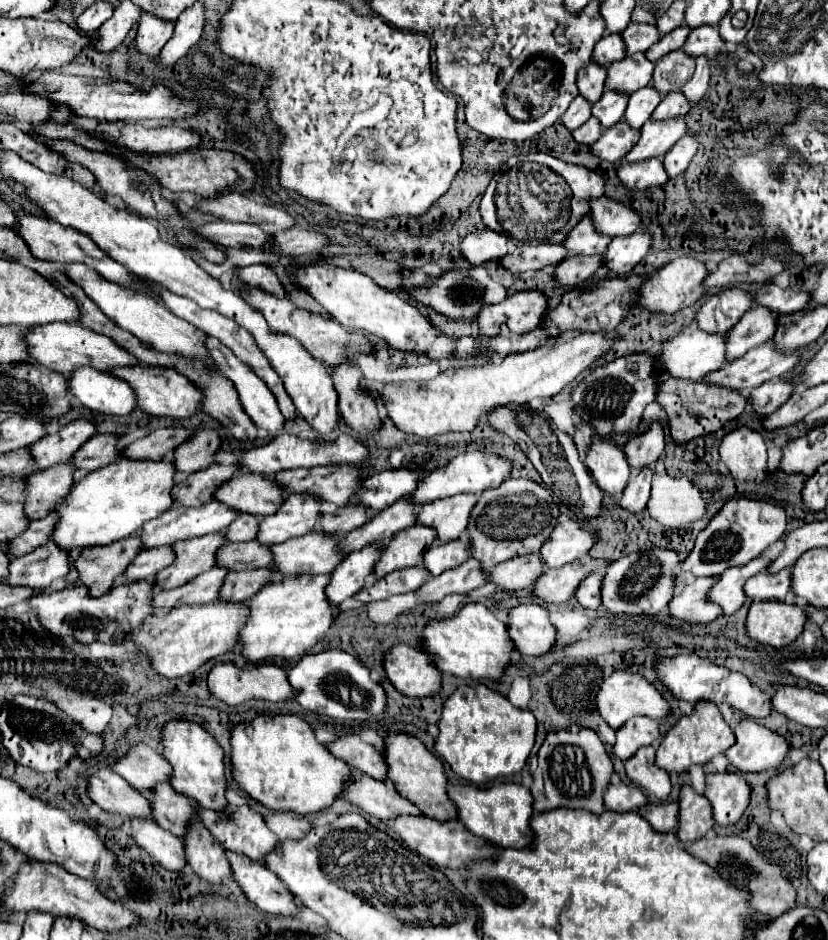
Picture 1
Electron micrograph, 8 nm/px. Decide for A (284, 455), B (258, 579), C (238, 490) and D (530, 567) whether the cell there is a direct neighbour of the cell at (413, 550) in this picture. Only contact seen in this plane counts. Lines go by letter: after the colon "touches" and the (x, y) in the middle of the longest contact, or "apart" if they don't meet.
A: apart
B: apart
C: apart
D: apart

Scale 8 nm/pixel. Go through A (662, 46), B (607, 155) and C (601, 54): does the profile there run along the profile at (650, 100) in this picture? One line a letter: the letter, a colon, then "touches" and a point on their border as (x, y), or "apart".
A: apart
B: touches (630, 126)
C: apart

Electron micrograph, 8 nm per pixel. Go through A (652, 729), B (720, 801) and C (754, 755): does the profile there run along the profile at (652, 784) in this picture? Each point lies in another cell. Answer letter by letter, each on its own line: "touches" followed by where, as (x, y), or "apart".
A: touches (638, 751)
B: apart
C: apart

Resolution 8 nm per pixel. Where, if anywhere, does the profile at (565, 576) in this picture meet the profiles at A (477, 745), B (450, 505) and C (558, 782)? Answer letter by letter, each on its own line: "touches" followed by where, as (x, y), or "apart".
A: apart
B: apart
C: apart

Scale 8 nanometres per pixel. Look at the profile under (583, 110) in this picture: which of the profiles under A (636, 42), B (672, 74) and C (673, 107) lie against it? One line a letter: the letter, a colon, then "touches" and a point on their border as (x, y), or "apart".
A: apart
B: apart
C: apart

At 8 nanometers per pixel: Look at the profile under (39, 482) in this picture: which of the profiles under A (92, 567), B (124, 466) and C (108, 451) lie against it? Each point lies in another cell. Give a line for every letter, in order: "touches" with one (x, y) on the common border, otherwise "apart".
A: apart
B: touches (62, 497)
C: touches (74, 466)

